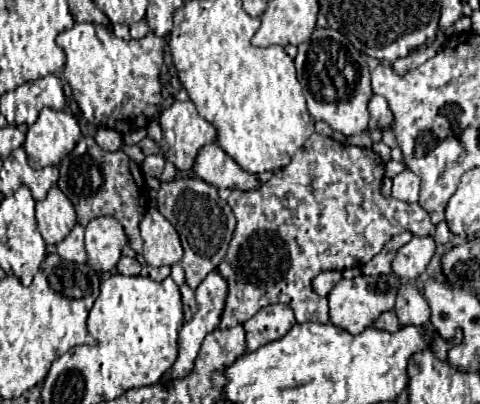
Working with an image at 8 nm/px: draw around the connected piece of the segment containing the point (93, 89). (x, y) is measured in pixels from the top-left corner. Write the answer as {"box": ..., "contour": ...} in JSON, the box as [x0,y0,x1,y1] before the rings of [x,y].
{"box":[56,23,164,135],"contour":[[[76,23],[56,37],[56,45],[66,53],[62,77],[70,83],[82,115],[96,127],[108,127],[122,135],[146,127],[162,111],[160,65],[164,39],[148,33],[144,39],[128,43],[108,33],[102,25]]]}

